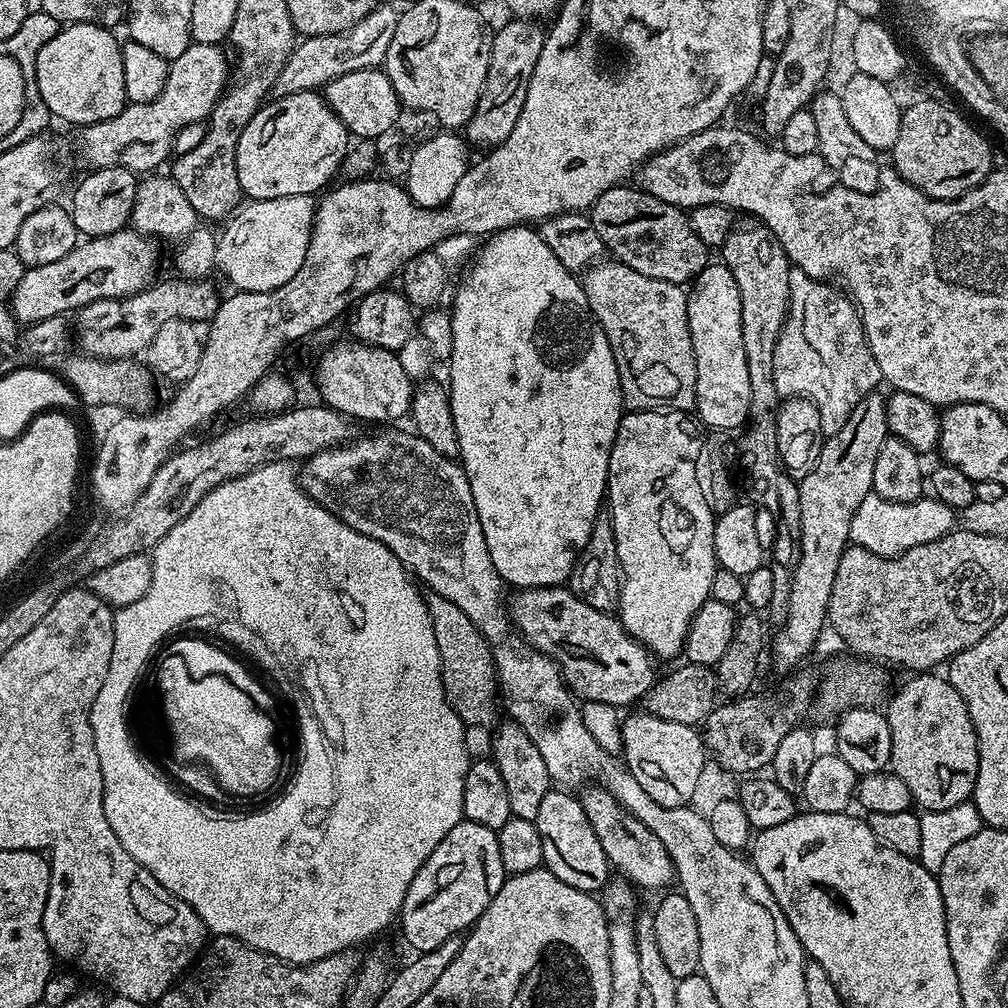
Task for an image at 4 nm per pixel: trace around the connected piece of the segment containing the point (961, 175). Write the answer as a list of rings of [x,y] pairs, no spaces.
[[[923,98],[916,106],[901,111],[901,125],[898,128],[898,138],[890,149],[891,167],[910,186],[914,186],[935,200],[956,200],[962,194],[966,194],[988,177],[988,173],[993,171],[992,153],[993,145],[988,145],[988,140],[963,116],[960,112],[955,112],[952,108],[947,108],[944,104],[939,104],[936,100]]]

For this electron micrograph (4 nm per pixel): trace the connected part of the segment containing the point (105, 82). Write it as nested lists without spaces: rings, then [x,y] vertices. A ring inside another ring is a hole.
[[[70,24],[61,27],[60,32],[54,34],[54,38],[50,38],[50,42],[46,42],[46,46],[42,46],[42,50],[38,50],[38,58],[36,59],[38,94],[42,94],[42,102],[46,102],[46,106],[52,111],[52,115],[57,121],[65,120],[68,124],[76,124],[75,126],[87,126],[94,122],[106,122],[106,118],[114,118],[114,114],[118,114],[124,109],[125,104],[128,103],[126,98],[126,77],[122,75],[121,41],[116,40],[116,34],[113,29],[103,28],[97,24]]]

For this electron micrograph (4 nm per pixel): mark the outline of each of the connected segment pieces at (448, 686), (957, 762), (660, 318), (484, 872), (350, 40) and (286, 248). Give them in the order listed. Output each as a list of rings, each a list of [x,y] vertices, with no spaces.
[[[429,591],[422,602],[428,607],[428,622],[434,630],[436,654],[440,656],[440,673],[444,679],[448,705],[469,729],[491,729],[497,723],[496,704],[498,708],[498,681],[492,647],[478,626],[474,626],[474,622],[470,622],[466,613],[459,606],[454,606],[450,598],[442,598],[442,594]]]
[[[916,674],[896,692],[886,707],[892,747],[891,771],[910,790],[924,812],[950,810],[971,797],[978,778],[976,731],[962,694],[940,674]]]
[[[615,258],[593,264],[583,273],[582,283],[586,302],[610,342],[625,405],[632,410],[675,410],[683,413],[695,409],[696,363],[694,346],[690,342],[687,291],[674,282],[646,278]]]
[[[461,820],[446,834],[446,838],[426,858],[426,862],[414,874],[414,882],[406,890],[406,898],[400,907],[398,925],[404,931],[404,940],[413,949],[413,953],[429,952],[434,946],[442,946],[452,936],[467,933],[475,924],[478,917],[490,906],[494,894],[503,886],[506,873],[502,866],[502,857],[499,854],[497,833],[493,829],[482,826],[473,820]]]
[[[380,2],[374,10],[370,10],[370,14],[366,14],[366,18],[362,18],[362,22],[354,22],[354,26],[346,30],[303,37],[282,66],[271,95],[278,97],[320,90],[334,78],[342,78],[342,74],[380,68],[386,58],[386,50],[390,50],[390,41],[394,39],[394,30],[399,21],[400,12]]]
[[[286,195],[245,203],[227,221],[224,232],[217,237],[215,269],[221,271],[234,284],[232,286],[235,289],[243,292],[269,292],[278,286],[284,286],[294,278],[294,274],[305,261],[317,203],[317,199],[310,195]]]

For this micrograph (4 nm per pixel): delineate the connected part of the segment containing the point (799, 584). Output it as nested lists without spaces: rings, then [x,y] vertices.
[[[879,391],[866,394],[866,398],[854,406],[846,426],[842,426],[838,434],[825,439],[818,462],[814,462],[814,470],[799,481],[802,506],[800,558],[790,588],[788,611],[779,625],[776,645],[770,648],[770,656],[772,652],[776,659],[776,668],[783,674],[803,665],[808,651],[819,642],[820,631],[826,628],[834,574],[838,574],[838,562],[842,562],[842,554],[850,546],[850,522],[854,522],[858,506],[862,506],[867,496],[873,495],[874,462],[878,462],[878,450],[882,450],[890,435],[886,399],[880,395]]]

